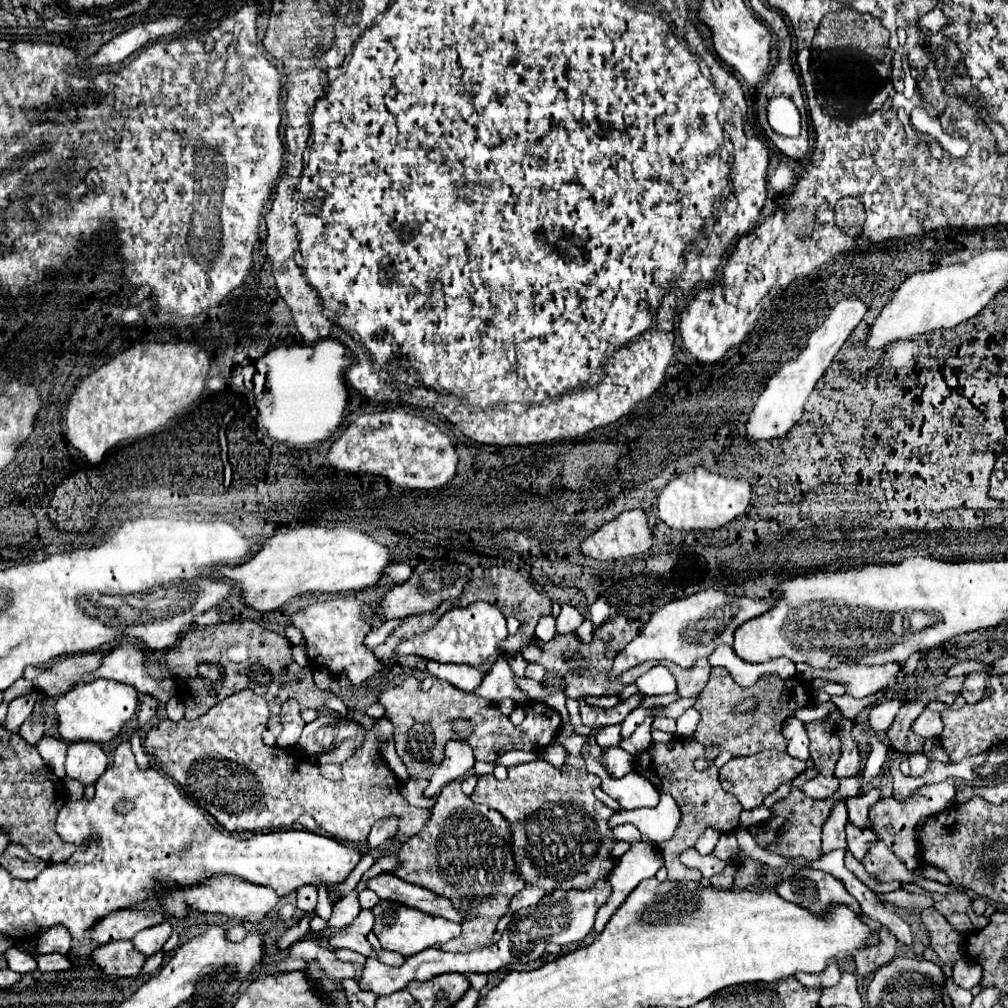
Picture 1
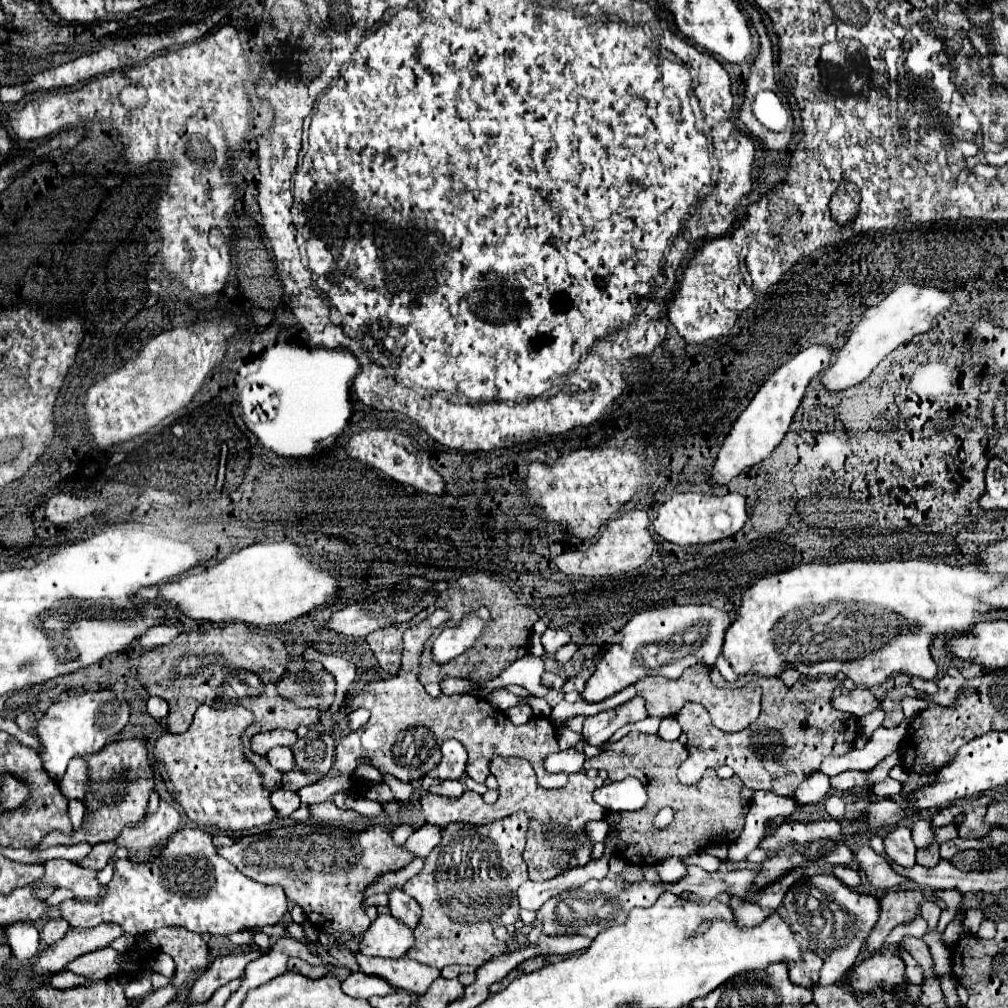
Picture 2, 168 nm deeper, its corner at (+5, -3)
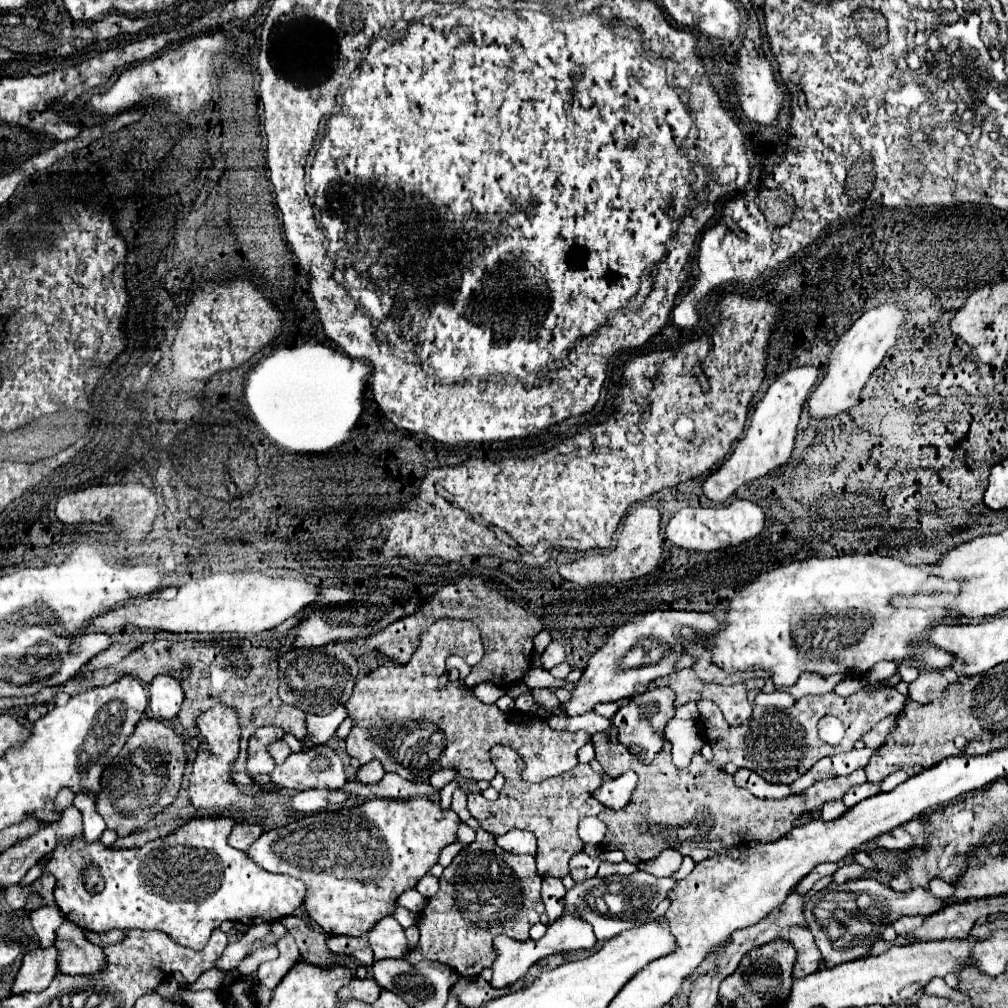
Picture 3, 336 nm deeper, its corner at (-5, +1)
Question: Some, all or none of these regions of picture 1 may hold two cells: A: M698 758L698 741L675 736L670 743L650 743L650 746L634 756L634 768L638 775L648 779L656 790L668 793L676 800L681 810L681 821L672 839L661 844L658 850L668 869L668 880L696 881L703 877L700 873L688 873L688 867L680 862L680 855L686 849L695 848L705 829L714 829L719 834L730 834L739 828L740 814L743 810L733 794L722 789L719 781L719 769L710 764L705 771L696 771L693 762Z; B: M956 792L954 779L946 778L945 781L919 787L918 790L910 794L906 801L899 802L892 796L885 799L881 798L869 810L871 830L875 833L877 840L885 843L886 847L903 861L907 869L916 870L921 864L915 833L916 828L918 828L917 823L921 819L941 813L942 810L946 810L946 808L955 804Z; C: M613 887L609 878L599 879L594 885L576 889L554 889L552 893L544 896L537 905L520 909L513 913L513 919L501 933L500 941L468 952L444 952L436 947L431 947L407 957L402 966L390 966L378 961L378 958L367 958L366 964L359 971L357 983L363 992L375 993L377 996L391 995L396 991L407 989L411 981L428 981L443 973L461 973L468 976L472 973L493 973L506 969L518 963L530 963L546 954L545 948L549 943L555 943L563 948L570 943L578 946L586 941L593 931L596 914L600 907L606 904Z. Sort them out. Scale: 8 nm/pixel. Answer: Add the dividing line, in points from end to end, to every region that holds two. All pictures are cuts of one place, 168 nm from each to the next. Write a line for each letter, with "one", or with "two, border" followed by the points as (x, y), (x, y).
A: one
B: one
C: one

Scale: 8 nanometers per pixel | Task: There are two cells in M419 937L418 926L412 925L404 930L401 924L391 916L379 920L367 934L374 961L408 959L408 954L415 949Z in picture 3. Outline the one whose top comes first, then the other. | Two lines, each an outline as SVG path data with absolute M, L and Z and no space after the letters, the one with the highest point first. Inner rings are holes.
M391 916L374 924L367 934L367 939L374 961L402 958L405 954L407 938L404 929Z
M416 925L410 926L410 928L407 928L404 930L405 937L407 938L406 942L406 951L403 959L408 959L408 954L412 952L413 949L415 949L415 946L417 945L417 942L420 937L419 927Z

